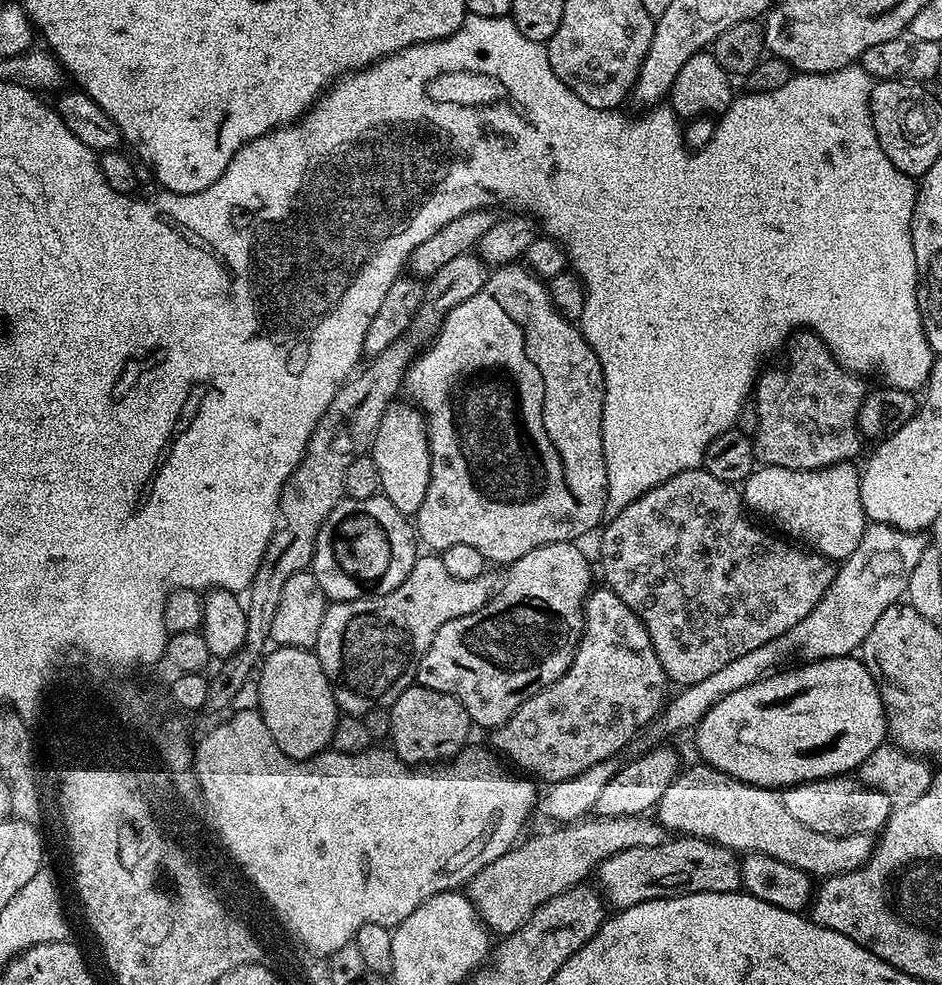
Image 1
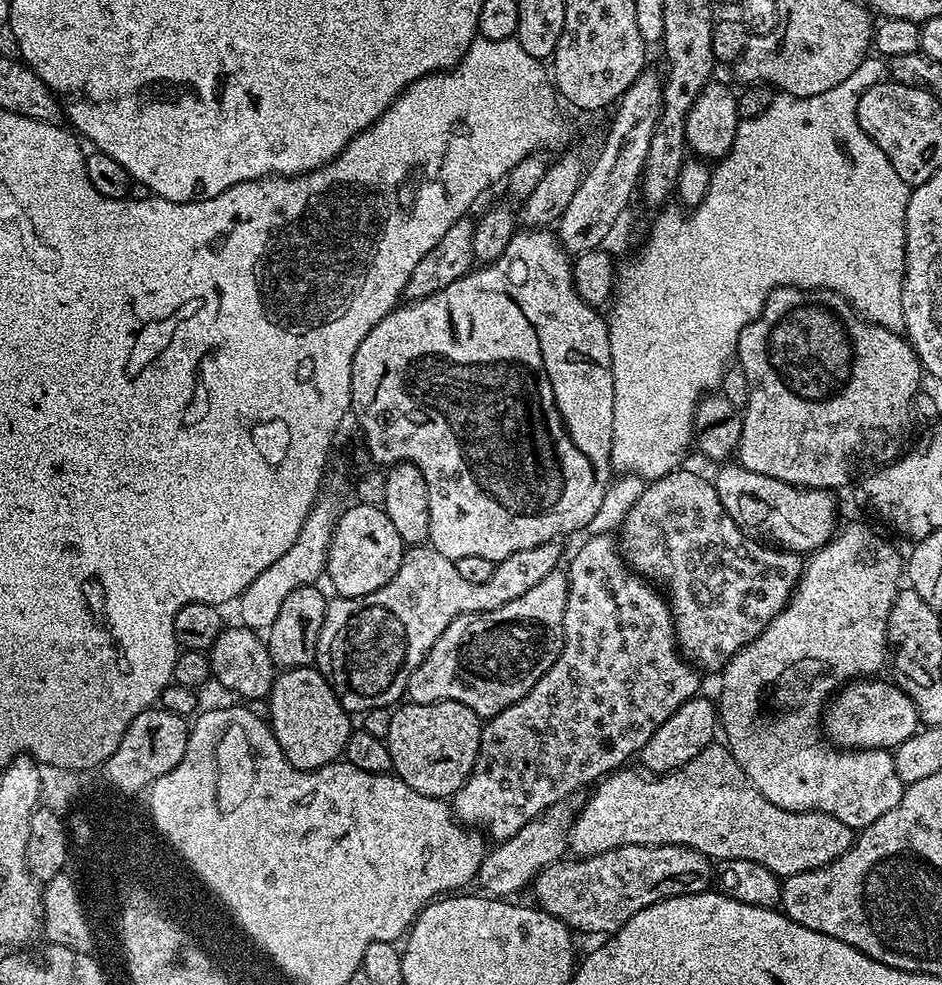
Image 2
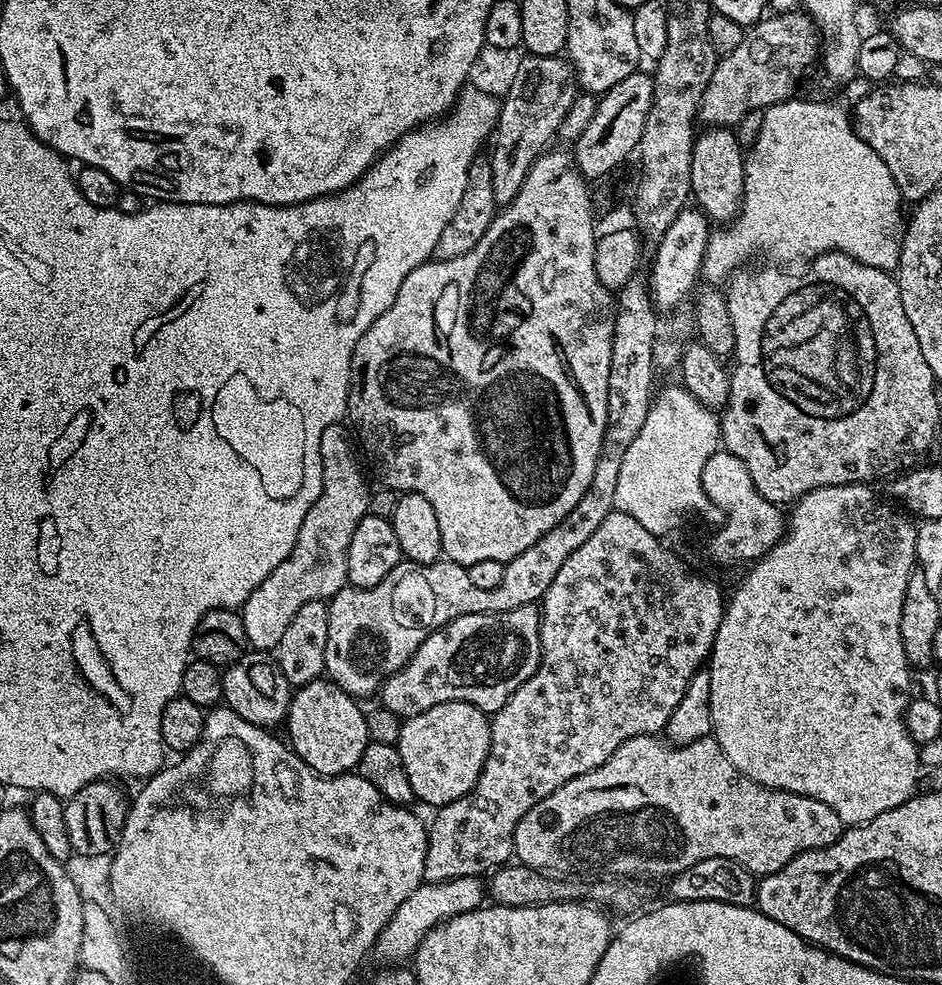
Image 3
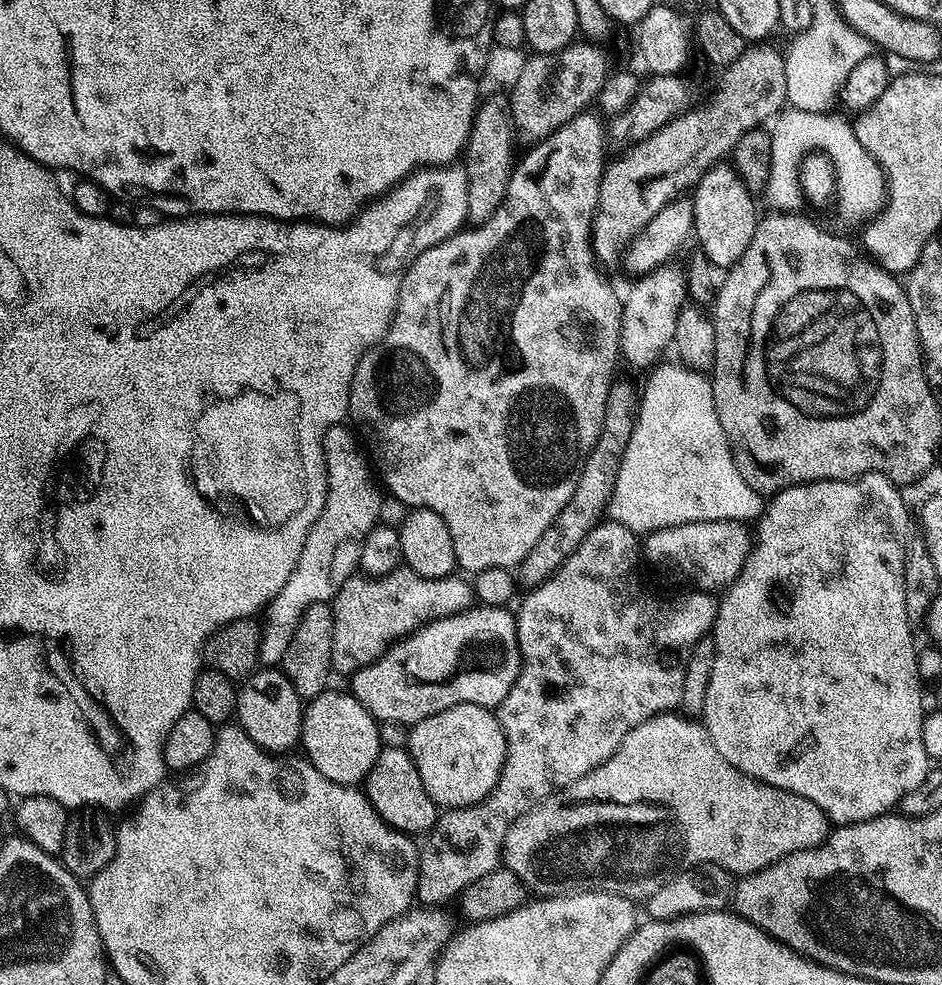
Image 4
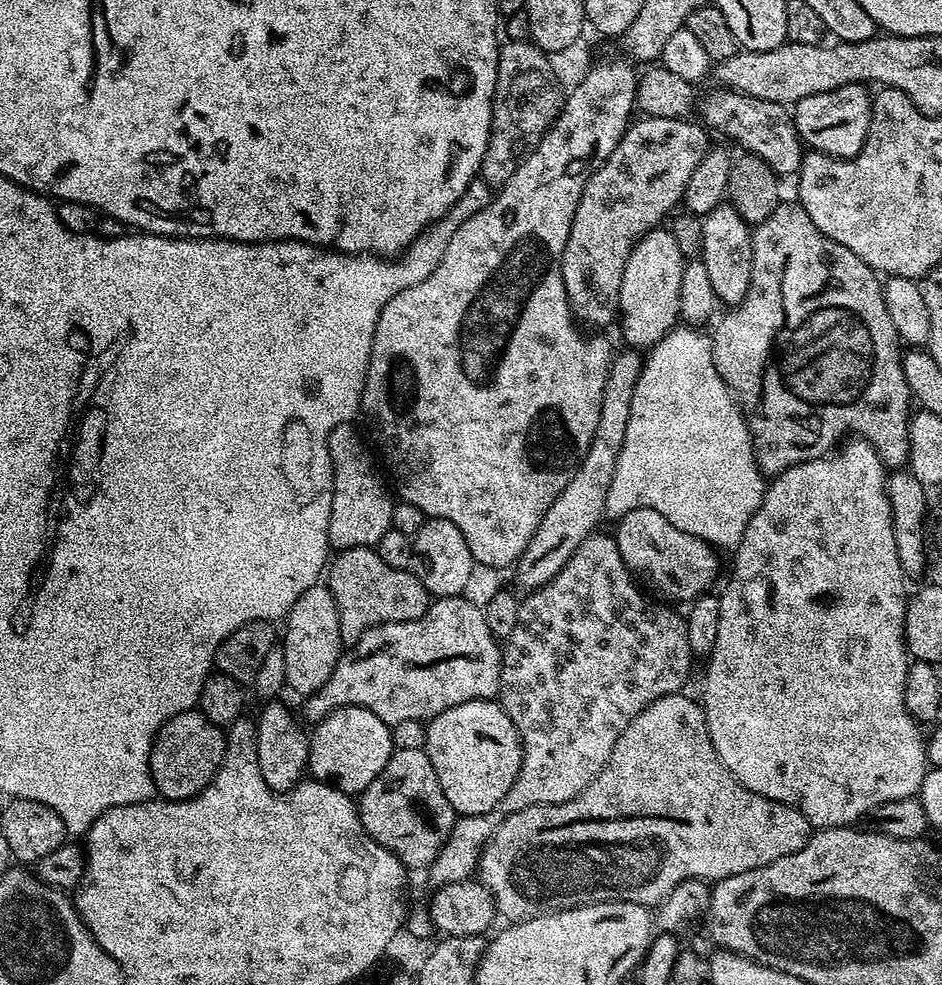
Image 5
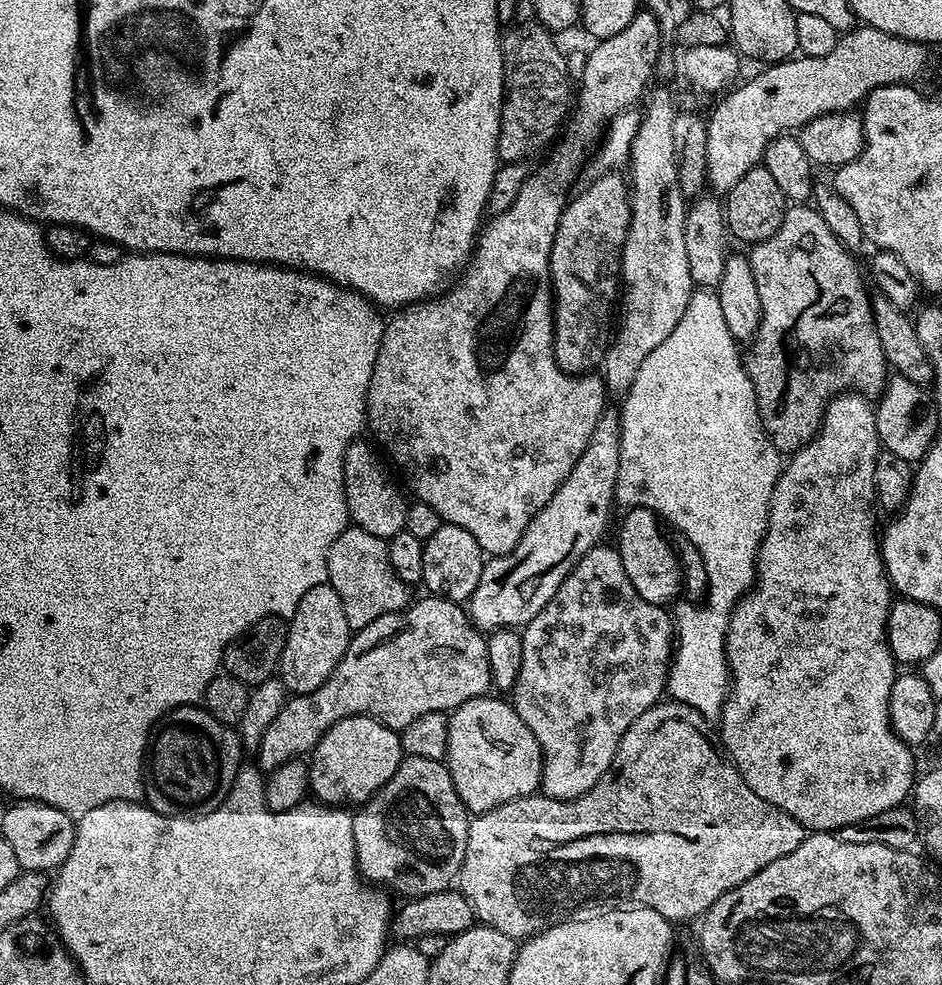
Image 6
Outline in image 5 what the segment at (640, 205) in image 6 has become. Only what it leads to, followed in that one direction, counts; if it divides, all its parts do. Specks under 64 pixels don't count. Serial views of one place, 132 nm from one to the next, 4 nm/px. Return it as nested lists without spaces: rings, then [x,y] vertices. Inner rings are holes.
[[[667,227],[653,228],[634,246],[622,274],[622,290],[618,305],[618,325],[625,345],[636,350],[648,350],[680,320],[682,270],[686,257],[680,252],[674,234]]]

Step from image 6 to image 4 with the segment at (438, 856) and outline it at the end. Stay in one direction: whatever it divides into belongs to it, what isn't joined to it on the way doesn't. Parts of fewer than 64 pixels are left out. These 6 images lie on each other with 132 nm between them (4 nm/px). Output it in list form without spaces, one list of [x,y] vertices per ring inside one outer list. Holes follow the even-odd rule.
[[[381,747],[370,774],[362,782],[362,791],[379,816],[399,832],[407,832],[416,838],[431,832],[436,825],[438,805],[432,801],[430,794],[426,794],[426,786],[422,786],[422,777],[418,775],[418,766],[414,766],[407,748]]]

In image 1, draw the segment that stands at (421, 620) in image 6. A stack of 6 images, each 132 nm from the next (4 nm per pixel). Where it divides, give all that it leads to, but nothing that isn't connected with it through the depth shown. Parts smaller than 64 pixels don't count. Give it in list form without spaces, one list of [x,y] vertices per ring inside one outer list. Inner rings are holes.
[[[554,542],[546,546],[538,546],[538,550],[530,550],[530,554],[522,554],[522,558],[507,565],[508,577],[499,581],[495,594],[486,602],[486,606],[482,606],[482,610],[474,610],[474,614],[466,614],[462,618],[454,618],[450,622],[446,622],[446,626],[442,626],[442,630],[438,630],[438,634],[434,634],[434,642],[430,642],[430,650],[426,650],[426,654],[420,659],[415,683],[420,684],[423,688],[456,696],[458,702],[462,702],[462,706],[468,712],[468,717],[472,719],[473,725],[480,727],[481,724],[485,730],[491,730],[507,722],[516,713],[518,706],[522,706],[522,702],[526,702],[546,686],[558,682],[558,678],[562,678],[562,674],[566,674],[566,670],[574,662],[576,647],[579,646],[584,633],[584,602],[588,599],[588,593],[594,584],[592,568],[588,565],[583,550],[576,547],[580,546],[572,542]]]

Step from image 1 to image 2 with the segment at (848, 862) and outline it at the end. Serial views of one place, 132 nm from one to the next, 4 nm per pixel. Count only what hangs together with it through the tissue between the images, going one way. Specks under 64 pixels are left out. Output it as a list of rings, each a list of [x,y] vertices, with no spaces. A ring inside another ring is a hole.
[[[713,742],[709,746],[709,748],[703,748],[702,751],[698,753],[694,758],[690,758],[690,762],[686,762],[686,766],[682,766],[678,770],[674,770],[673,772],[666,772],[663,774],[643,774],[644,776],[639,776],[638,773],[632,769],[632,766],[625,766],[615,772],[608,773],[607,776],[604,777],[603,780],[599,781],[591,789],[592,793],[588,796],[588,801],[585,802],[584,805],[579,805],[578,811],[575,813],[575,820],[572,823],[572,827],[568,831],[568,839],[567,839],[567,847],[571,849],[571,851],[575,853],[577,857],[583,858],[585,856],[597,856],[598,854],[602,854],[606,850],[614,850],[618,846],[626,846],[627,844],[645,844],[646,846],[666,846],[667,844],[673,844],[674,846],[686,846],[687,848],[693,848],[694,850],[698,850],[702,854],[706,854],[713,861],[719,862],[721,860],[733,860],[734,858],[746,858],[750,862],[758,862],[762,866],[766,866],[766,870],[770,870],[772,873],[776,875],[778,878],[787,878],[793,876],[794,874],[802,874],[806,870],[818,870],[822,866],[826,866],[830,862],[834,862],[838,858],[842,858],[842,854],[846,854],[852,848],[852,842],[854,839],[854,830],[850,826],[846,826],[846,822],[838,822],[838,818],[834,818],[830,814],[822,814],[821,812],[791,812],[790,810],[782,810],[782,806],[774,806],[774,802],[770,802],[767,800],[763,794],[761,794],[757,788],[746,778],[746,774],[742,771],[742,769],[738,766],[738,762],[736,759],[732,757],[732,752],[729,750],[727,746],[720,742]]]

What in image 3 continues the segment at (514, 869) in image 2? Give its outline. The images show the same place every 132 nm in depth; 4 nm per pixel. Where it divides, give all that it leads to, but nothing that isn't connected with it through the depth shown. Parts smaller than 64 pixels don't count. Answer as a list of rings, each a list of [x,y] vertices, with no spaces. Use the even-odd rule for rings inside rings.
[[[476,876],[454,878],[442,883],[422,882],[414,894],[410,894],[410,898],[398,906],[390,922],[378,934],[370,953],[371,959],[376,959],[380,966],[400,966],[411,961],[429,930],[458,914],[481,907],[485,900],[485,883]]]

